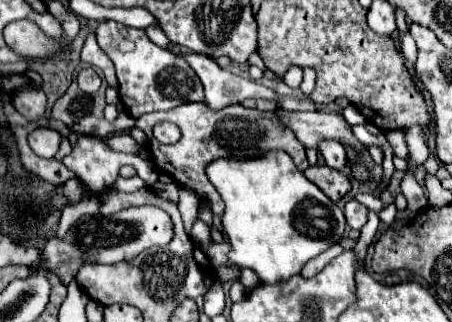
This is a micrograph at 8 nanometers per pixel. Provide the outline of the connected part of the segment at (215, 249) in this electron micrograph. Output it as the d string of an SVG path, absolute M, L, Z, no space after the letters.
M223 241L223 243L211 243L205 249L205 255L213 263L213 267L221 267L221 265L227 265L227 253L229 253L229 249L231 249L231 245L227 241Z

